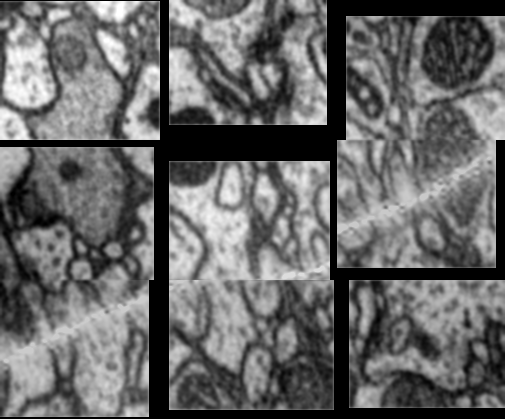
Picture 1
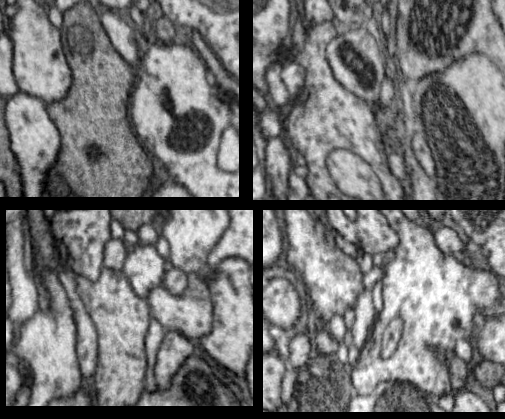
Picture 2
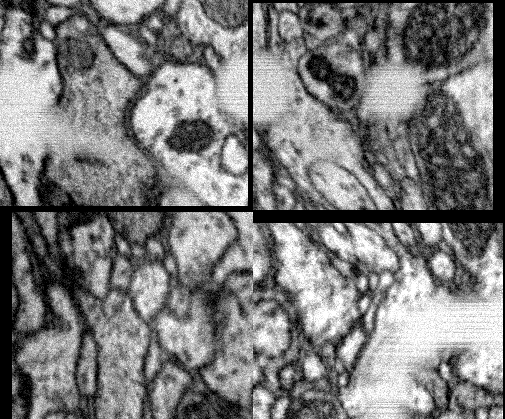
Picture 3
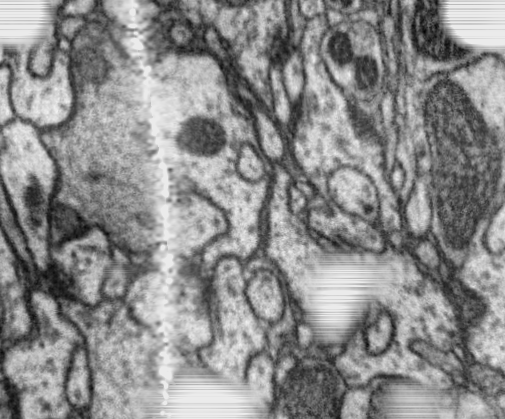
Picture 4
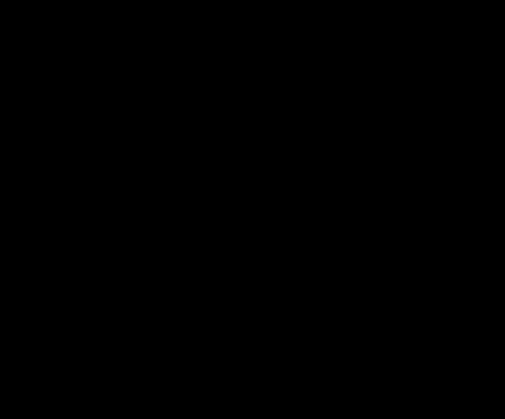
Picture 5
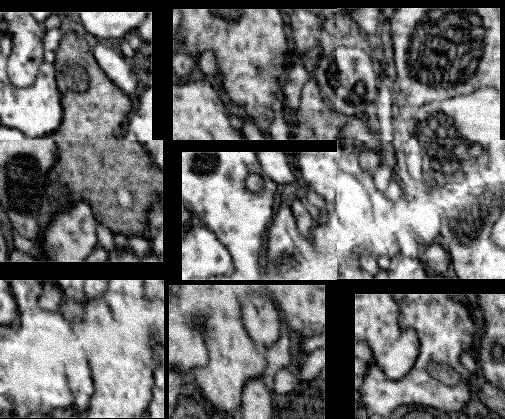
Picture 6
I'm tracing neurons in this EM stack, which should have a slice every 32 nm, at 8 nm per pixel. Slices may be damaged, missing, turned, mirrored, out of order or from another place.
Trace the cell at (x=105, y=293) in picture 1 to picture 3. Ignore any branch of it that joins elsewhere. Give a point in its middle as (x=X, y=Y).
(x=149, y=287)

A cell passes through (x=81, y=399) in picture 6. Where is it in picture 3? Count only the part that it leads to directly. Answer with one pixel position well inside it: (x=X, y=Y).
(x=87, y=364)

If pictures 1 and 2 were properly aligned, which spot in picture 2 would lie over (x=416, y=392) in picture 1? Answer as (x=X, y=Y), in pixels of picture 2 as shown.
(x=403, y=397)

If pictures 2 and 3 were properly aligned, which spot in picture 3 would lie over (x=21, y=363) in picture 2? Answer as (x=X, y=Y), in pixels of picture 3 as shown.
(x=21, y=373)

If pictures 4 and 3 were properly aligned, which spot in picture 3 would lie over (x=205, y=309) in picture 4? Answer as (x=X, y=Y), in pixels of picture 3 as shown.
(x=210, y=331)

